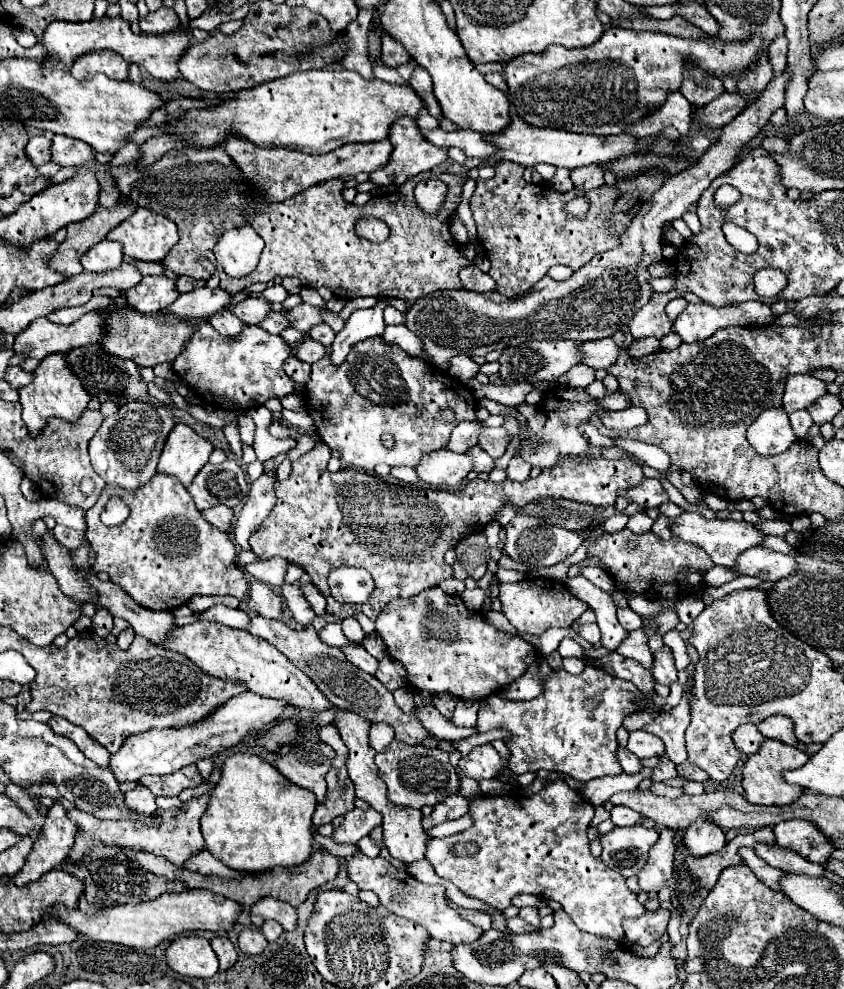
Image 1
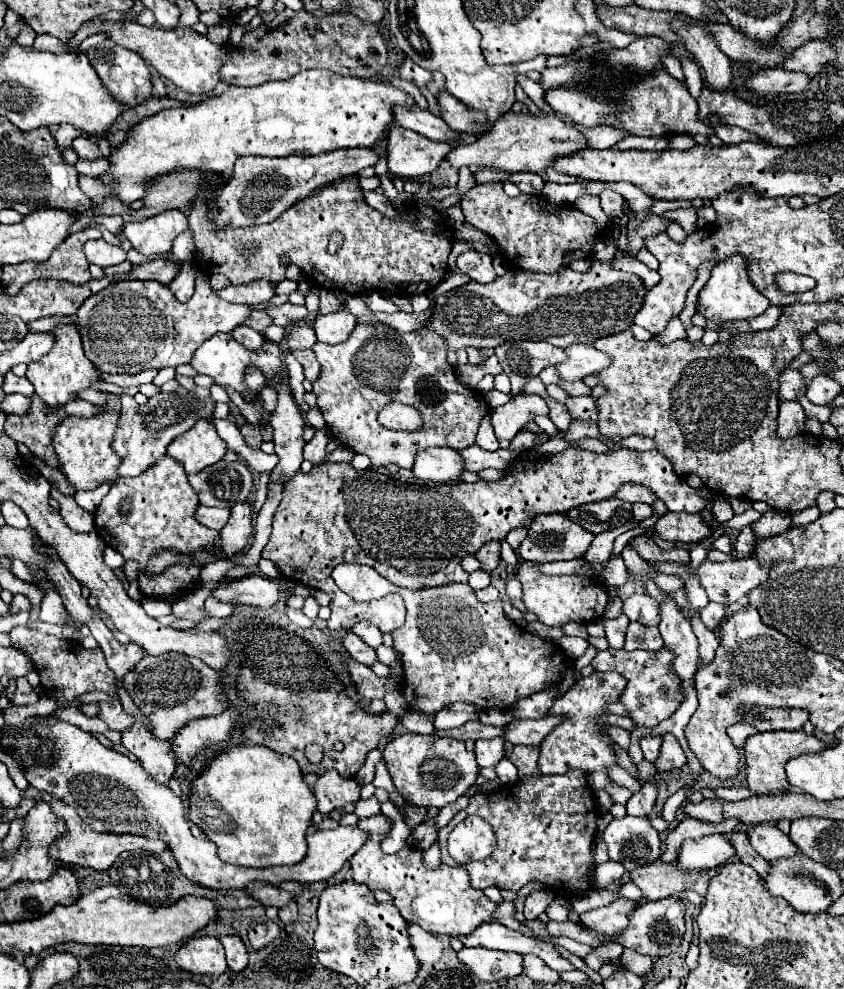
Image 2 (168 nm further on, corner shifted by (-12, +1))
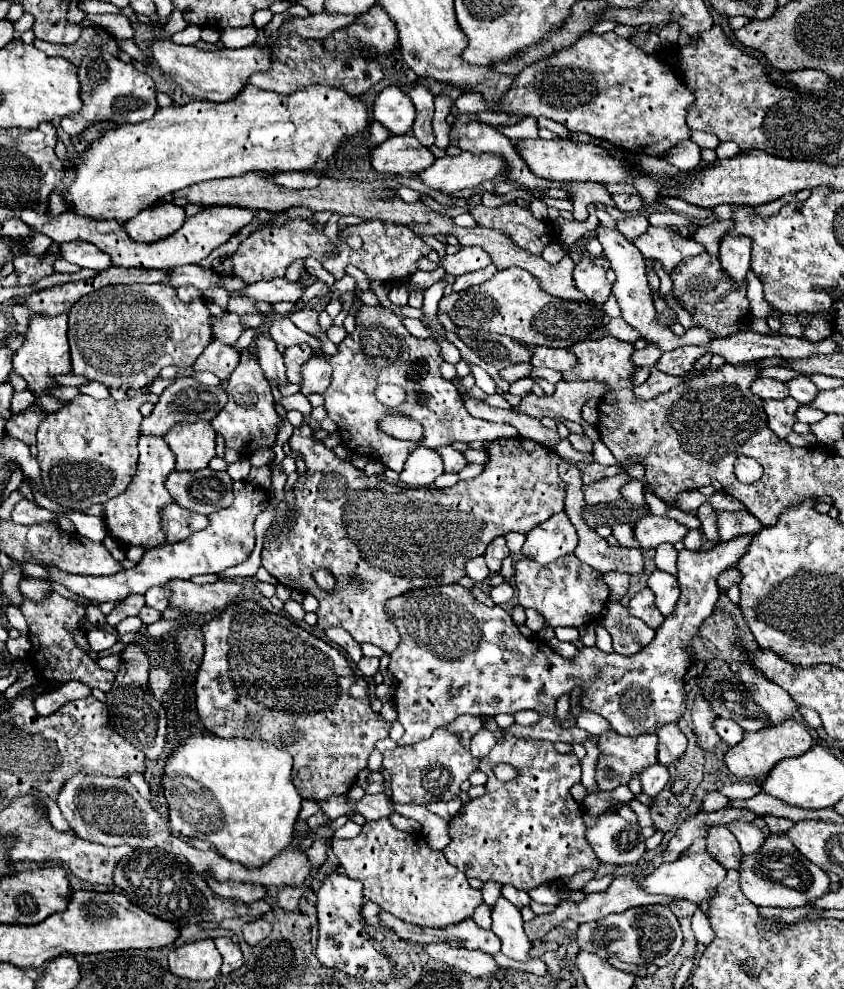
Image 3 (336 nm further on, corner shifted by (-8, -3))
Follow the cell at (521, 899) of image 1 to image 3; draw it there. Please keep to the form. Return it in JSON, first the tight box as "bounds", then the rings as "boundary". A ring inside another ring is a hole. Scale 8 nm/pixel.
{"bounds":[480,882,502,907],"boundary":[[[486,882],[482,885],[480,891],[486,904],[494,907],[498,898],[502,895],[502,885],[496,882]]]}

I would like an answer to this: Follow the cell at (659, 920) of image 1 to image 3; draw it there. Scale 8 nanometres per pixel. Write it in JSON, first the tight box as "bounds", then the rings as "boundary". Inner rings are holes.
{"bounds":[574,905,682,967],"boundary":[[[646,905],[632,907],[620,915],[608,915],[600,921],[590,921],[578,925],[574,939],[582,951],[596,953],[598,957],[616,955],[620,961],[632,965],[648,965],[654,963],[664,967],[670,963],[682,947],[682,929],[668,905]]]}

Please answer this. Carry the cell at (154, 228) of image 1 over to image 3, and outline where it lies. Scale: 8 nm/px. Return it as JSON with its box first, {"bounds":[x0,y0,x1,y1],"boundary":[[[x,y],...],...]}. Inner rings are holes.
{"bounds":[124,203,184,243],"boundary":[[[164,203],[140,211],[140,215],[126,221],[124,231],[136,243],[156,243],[176,233],[184,225],[184,217],[182,207]]]}

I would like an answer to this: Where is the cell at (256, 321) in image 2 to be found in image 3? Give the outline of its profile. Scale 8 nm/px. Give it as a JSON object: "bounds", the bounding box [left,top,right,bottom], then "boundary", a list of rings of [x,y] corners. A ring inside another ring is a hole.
{"bounds":[212,313,244,345],"boundary":[[[224,313],[212,319],[212,331],[216,331],[216,339],[222,343],[234,345],[244,331],[244,325],[236,313]]]}

